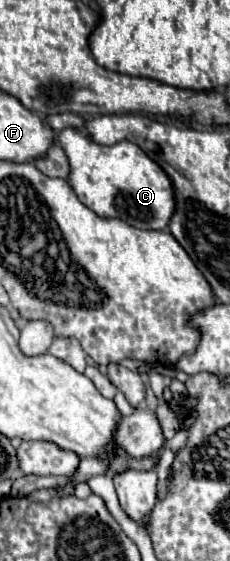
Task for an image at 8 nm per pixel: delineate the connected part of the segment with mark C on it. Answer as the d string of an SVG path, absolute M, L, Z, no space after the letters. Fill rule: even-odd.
M66 128L58 136L70 162L70 186L78 194L80 202L102 218L118 218L134 228L142 230L166 230L176 210L174 186L170 178L154 160L142 152L136 144L122 140L114 146L100 146L86 134Z

